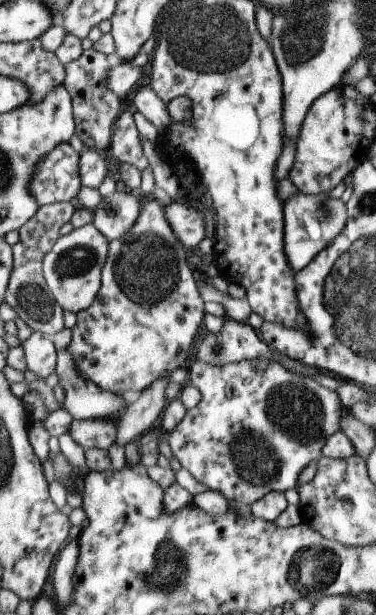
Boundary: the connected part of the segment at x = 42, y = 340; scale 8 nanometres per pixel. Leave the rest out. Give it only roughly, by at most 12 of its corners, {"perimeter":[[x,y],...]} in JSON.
{"perimeter":[[34,331],[21,345],[27,368],[44,381],[54,372],[52,337]]}

